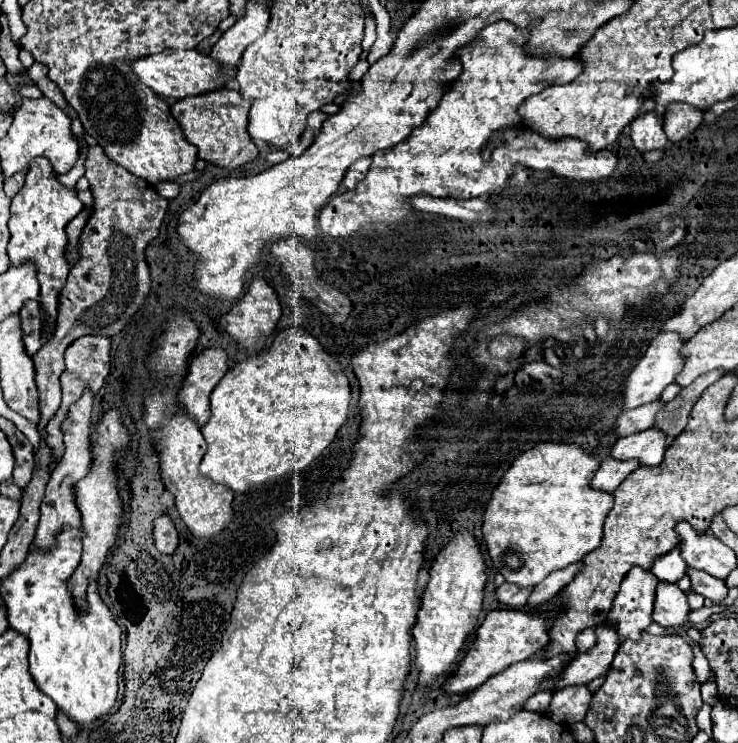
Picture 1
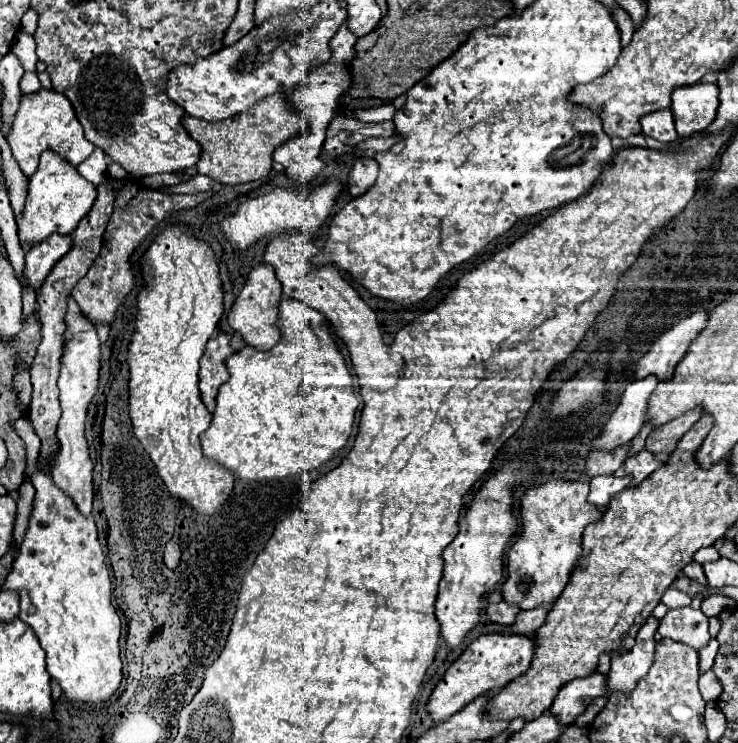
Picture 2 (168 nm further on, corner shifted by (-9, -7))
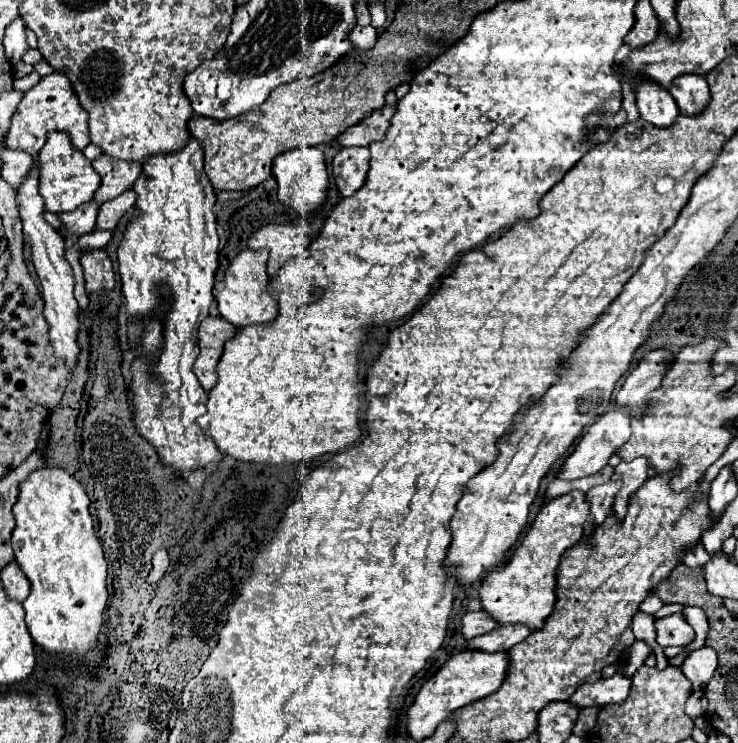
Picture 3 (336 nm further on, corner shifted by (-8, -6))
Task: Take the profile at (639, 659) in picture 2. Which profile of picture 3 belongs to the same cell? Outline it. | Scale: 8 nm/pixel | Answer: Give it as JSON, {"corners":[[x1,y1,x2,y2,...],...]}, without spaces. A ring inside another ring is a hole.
{"corners":[[625,661,617,665,617,673,611,679,599,679,595,683,581,685,573,695,571,703,579,707,593,707,593,705,607,705,607,703,623,703,631,693,631,679,625,677]]}

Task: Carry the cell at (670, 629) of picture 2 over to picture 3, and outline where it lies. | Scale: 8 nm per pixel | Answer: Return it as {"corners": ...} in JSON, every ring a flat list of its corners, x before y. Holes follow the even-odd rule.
{"corners":[[673,613,655,621,657,643,661,647,669,645,689,645,695,639,693,627,687,623,683,613]]}

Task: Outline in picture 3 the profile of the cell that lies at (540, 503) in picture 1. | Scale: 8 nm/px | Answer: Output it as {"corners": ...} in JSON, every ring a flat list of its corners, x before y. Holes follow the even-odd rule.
{"corners":[[571,491,567,495,545,501,529,527,525,539,515,547,511,559,497,571,489,573,479,589,483,609,491,613,499,625,525,623,539,629,555,607,555,575,565,549,583,537,583,525,589,519,589,503,585,493]]}

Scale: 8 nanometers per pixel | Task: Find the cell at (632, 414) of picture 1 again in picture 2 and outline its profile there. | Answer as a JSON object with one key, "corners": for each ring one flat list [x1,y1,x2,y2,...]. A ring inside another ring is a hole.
{"corners":[[626,444,626,448,618,448,616,452,592,452,588,456,584,476,592,478,598,474,606,474,606,476,614,474,624,464,626,450,628,450,628,444]]}

